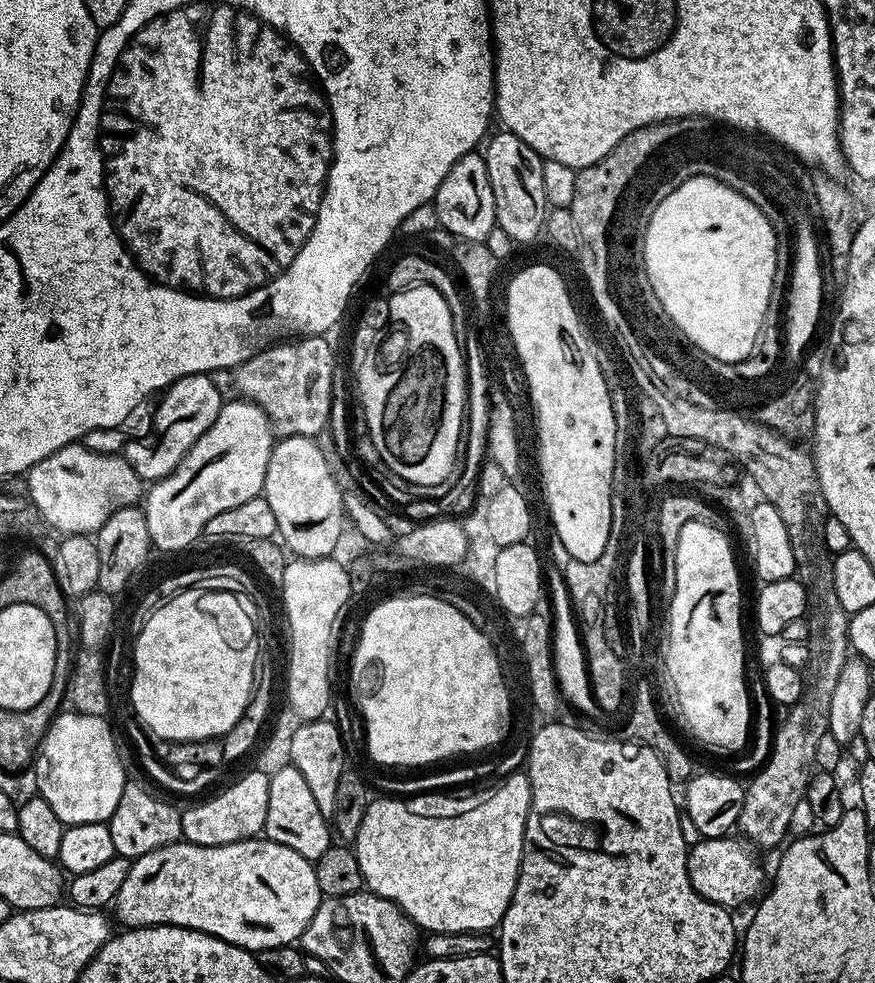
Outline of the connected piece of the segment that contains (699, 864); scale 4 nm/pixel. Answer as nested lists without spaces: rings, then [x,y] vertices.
[[[728,836],[697,839],[697,844],[693,843],[688,849],[688,877],[699,896],[711,904],[721,904],[723,908],[736,910],[739,904],[752,899],[755,901],[761,895],[766,876],[764,880],[759,862],[752,857],[753,849],[739,839],[732,839]]]

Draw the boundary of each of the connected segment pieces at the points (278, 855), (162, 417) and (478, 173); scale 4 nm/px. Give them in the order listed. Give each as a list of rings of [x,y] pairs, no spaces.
[[[253,838],[222,846],[177,842],[135,857],[130,874],[126,874],[126,882],[122,882],[122,890],[118,890],[114,909],[125,929],[173,924],[205,932],[255,954],[263,948],[295,945],[310,918],[314,918],[321,899],[313,861],[302,858],[302,854],[290,850],[290,846],[282,846],[267,838]]]
[[[207,374],[183,376],[181,380],[175,380],[159,400],[152,433],[141,440],[132,438],[122,451],[124,459],[130,462],[144,482],[155,482],[169,476],[180,465],[181,458],[194,446],[194,442],[198,442],[198,438],[202,438],[202,434],[206,434],[214,418],[218,418],[222,403],[222,397]]]
[[[469,154],[454,162],[452,169],[442,178],[434,197],[439,227],[458,238],[485,241],[492,227],[496,226],[496,211],[494,210],[494,190],[490,190],[490,174],[486,174],[486,162],[483,155]]]

